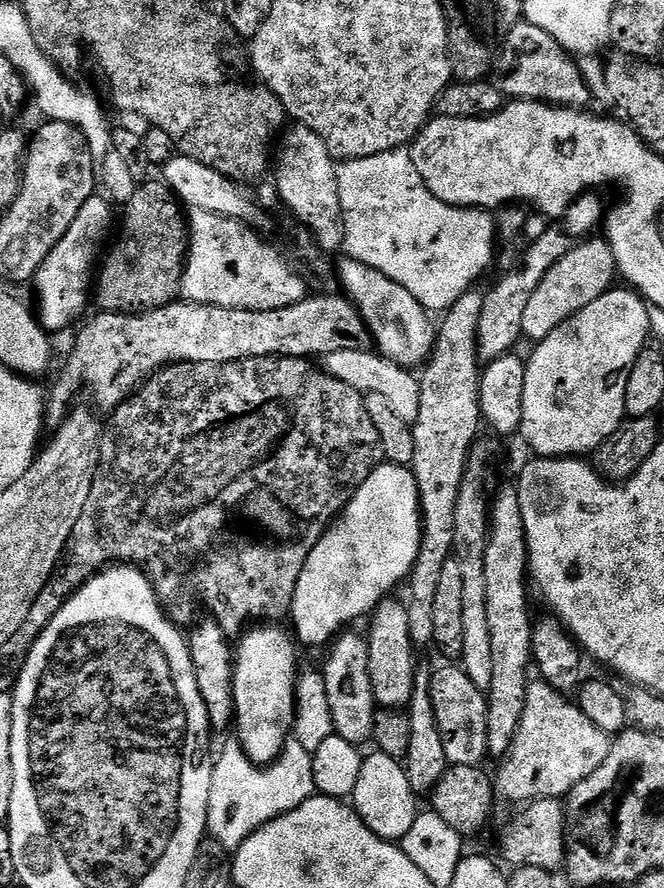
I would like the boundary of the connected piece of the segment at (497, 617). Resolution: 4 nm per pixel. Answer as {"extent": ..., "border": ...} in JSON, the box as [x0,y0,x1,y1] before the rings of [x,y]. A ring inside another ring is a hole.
{"extent":[482,487,534,757],"border":[[[515,487],[505,492],[497,491],[490,504],[490,539],[484,551],[482,565],[484,564],[483,583],[486,585],[485,603],[488,606],[488,621],[491,624],[490,636],[492,645],[496,648],[494,660],[494,678],[492,687],[487,689],[488,698],[488,747],[491,755],[503,757],[511,749],[516,738],[516,732],[522,722],[526,696],[528,694],[528,664],[533,663],[532,630],[534,619],[528,609],[528,584],[530,588],[530,569],[528,567],[528,525],[522,518],[520,493]]]}

